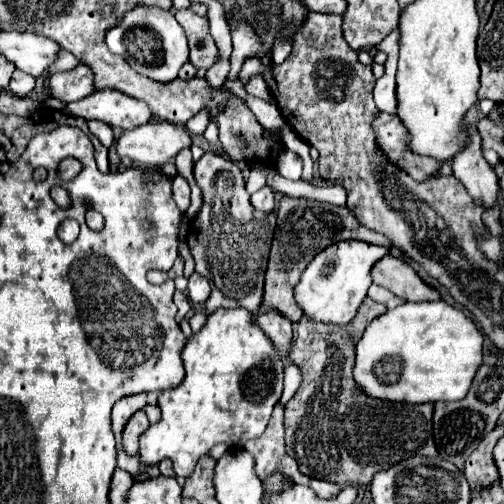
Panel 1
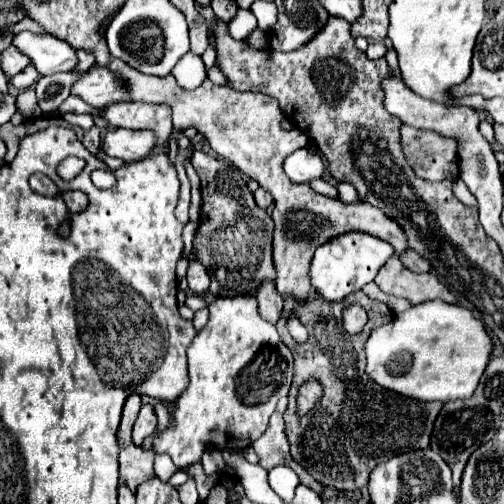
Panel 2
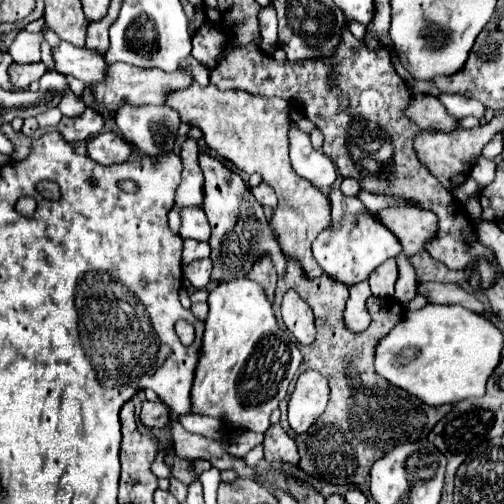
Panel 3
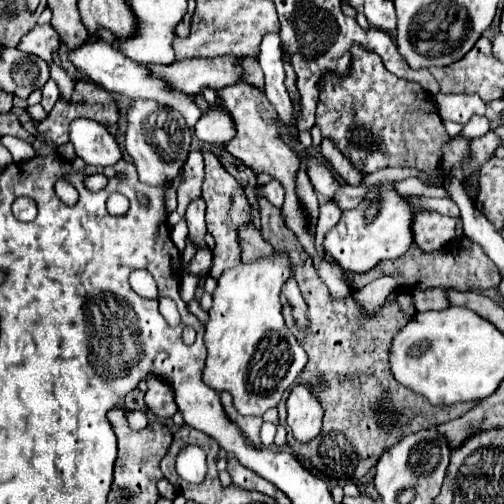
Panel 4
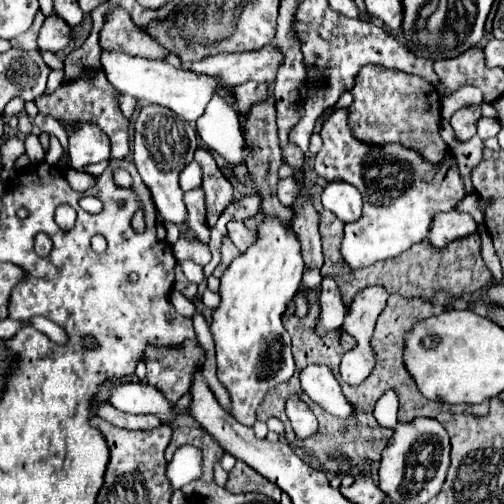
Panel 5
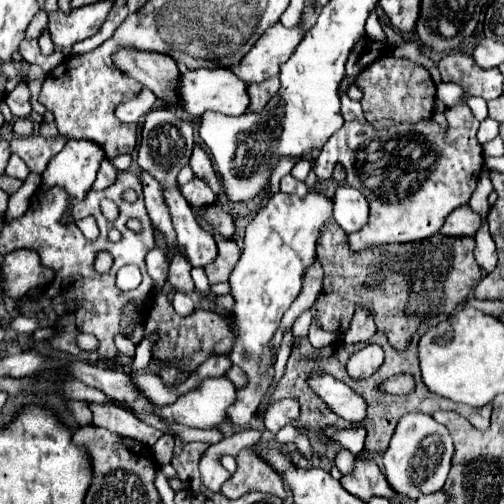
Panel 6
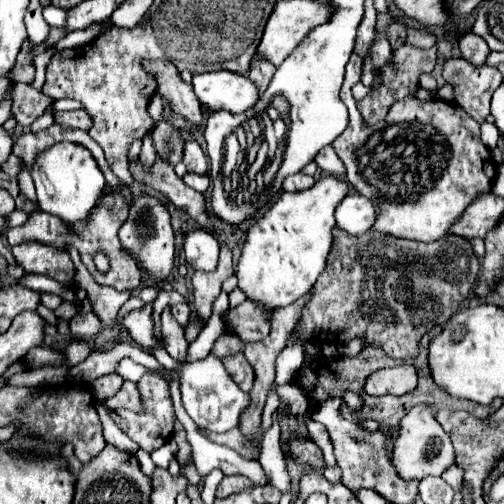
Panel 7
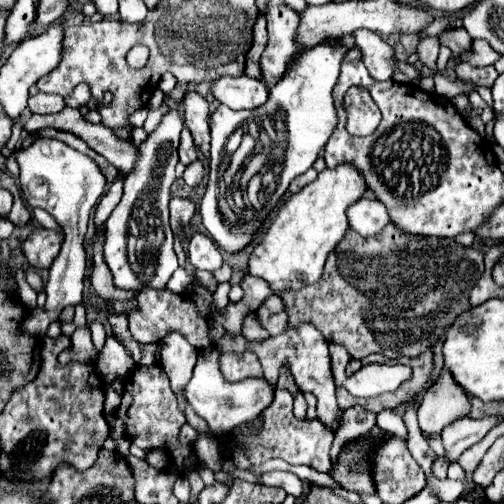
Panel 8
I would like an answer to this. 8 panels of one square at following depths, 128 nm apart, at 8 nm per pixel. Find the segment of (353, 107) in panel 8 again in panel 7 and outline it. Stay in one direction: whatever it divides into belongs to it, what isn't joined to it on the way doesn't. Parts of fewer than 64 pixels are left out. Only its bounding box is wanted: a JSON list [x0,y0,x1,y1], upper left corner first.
[358,44,436,124]

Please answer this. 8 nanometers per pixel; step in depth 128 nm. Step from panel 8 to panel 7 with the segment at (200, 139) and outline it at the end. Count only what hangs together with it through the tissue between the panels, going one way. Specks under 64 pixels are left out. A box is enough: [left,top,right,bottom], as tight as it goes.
[142,60,202,124]

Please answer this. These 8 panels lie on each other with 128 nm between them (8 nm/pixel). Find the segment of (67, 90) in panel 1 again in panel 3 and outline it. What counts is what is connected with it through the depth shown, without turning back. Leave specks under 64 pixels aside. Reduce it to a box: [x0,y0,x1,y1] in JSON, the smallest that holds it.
[90,62,192,112]

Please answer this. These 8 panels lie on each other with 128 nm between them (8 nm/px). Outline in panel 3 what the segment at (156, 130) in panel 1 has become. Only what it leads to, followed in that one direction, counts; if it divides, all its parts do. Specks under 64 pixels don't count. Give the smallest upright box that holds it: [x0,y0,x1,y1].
[88,132,132,166]

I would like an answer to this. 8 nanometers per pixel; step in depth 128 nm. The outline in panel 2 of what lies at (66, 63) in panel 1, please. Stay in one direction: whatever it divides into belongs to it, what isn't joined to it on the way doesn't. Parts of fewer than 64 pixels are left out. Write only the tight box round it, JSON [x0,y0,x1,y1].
[72,52,94,72]

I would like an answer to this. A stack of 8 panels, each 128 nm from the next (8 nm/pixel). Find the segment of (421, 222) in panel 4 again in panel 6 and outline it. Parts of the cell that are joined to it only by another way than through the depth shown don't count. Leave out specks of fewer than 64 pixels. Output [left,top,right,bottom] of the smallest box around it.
[440,206,480,236]

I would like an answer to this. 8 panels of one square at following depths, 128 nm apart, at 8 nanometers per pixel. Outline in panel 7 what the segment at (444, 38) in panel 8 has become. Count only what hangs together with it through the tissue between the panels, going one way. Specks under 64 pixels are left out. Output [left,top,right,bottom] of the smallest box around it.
[458,34,492,66]

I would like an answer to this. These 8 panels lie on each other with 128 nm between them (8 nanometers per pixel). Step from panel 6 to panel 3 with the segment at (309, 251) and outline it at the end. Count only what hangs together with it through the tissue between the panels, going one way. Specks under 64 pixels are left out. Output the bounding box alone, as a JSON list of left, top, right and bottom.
[192,278,302,432]

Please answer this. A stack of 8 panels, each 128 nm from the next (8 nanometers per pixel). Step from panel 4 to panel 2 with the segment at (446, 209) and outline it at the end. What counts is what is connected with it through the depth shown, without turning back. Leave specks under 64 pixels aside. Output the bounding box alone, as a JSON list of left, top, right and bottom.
[336,182,360,202]

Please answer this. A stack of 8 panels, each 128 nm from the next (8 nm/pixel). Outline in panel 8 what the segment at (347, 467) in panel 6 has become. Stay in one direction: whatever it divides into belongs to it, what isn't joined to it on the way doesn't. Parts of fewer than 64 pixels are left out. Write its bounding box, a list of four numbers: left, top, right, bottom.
[293,389,307,419]

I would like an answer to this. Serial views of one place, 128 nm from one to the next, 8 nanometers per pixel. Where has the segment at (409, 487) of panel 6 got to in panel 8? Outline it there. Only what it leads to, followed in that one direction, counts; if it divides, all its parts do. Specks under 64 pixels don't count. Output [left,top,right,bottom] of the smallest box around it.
[418,372,470,436]

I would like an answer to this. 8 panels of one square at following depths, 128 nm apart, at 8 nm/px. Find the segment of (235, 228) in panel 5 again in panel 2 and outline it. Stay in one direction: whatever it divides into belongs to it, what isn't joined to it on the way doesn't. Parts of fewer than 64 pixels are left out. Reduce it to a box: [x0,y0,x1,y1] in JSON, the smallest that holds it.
[256,282,284,324]

